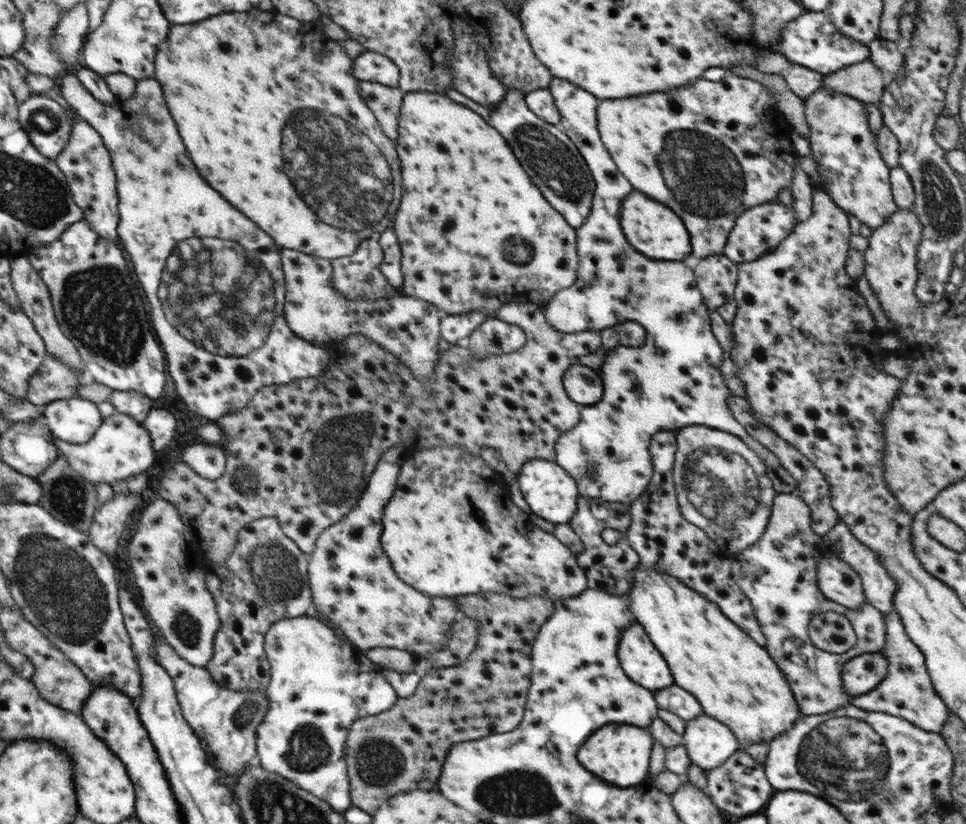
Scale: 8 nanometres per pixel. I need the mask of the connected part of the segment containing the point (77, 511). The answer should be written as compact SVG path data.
M61 456L52 467L44 471L37 479L45 488L45 497L42 498L40 505L46 507L56 518L69 523L78 530L88 533L94 526L97 512L99 511L100 498L95 484L86 477L83 477L78 471L74 470L68 458Z

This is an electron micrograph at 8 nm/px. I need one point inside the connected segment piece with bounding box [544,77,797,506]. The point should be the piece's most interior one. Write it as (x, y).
(675, 381)

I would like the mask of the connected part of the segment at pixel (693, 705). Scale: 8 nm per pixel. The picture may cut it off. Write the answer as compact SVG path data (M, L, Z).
M676 684L653 691L653 693L656 695L657 706L660 709L669 710L687 722L703 714L702 706L696 697Z

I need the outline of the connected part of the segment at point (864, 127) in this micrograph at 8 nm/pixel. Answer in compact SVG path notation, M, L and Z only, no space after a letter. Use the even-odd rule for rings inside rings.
M820 88L804 99L805 115L810 127L809 143L811 156L818 164L817 170L823 187L814 184L813 188L820 188L829 194L841 210L847 215L855 216L861 224L873 230L885 225L890 217L897 212L898 205L892 191L892 168L885 161L877 146L877 136L872 133L864 103L851 96L842 95L830 89Z

